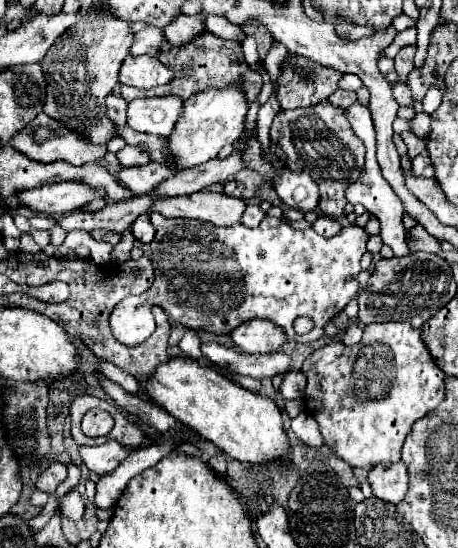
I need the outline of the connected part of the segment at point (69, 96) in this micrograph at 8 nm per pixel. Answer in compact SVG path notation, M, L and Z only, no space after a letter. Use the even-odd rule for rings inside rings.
M86 19L86 23L78 23L74 31L66 31L54 47L42 59L42 71L46 71L46 103L44 113L52 119L64 123L68 129L90 137L94 143L108 143L114 135L114 123L106 117L104 99L112 93L114 85L118 83L118 71L126 55L130 53L134 41L132 23L122 23L120 19Z

